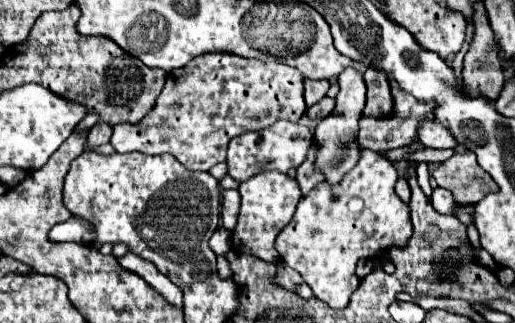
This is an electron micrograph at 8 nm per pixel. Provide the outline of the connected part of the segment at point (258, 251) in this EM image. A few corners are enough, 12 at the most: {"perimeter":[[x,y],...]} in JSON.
{"perimeter":[[266,171],[240,183],[234,249],[278,263],[274,241],[302,197]]}

